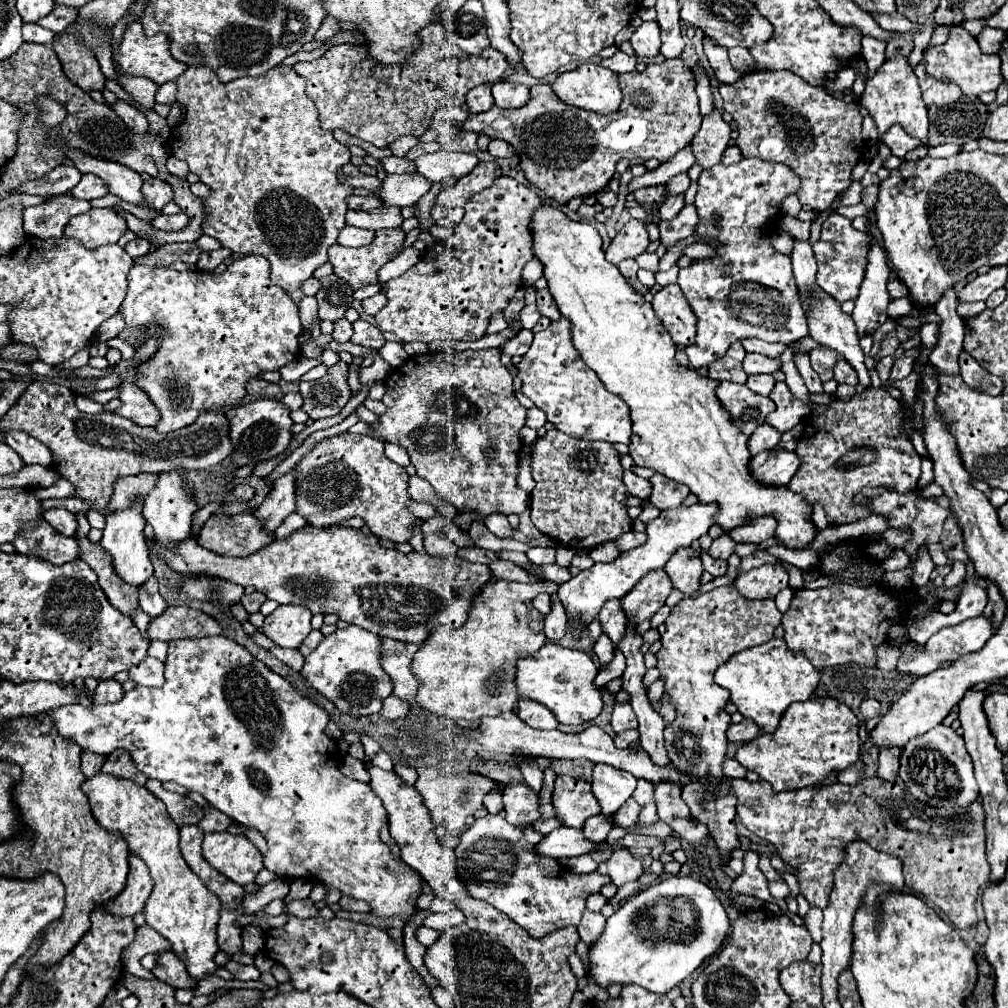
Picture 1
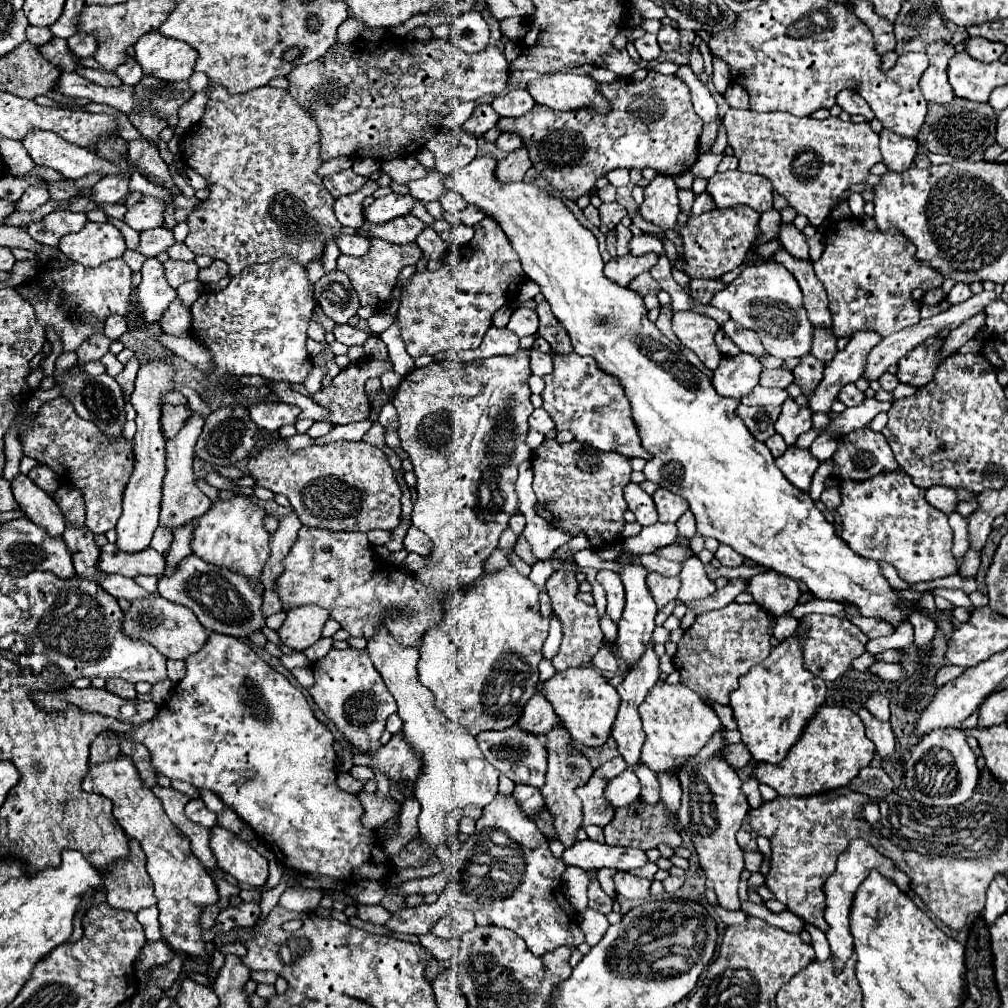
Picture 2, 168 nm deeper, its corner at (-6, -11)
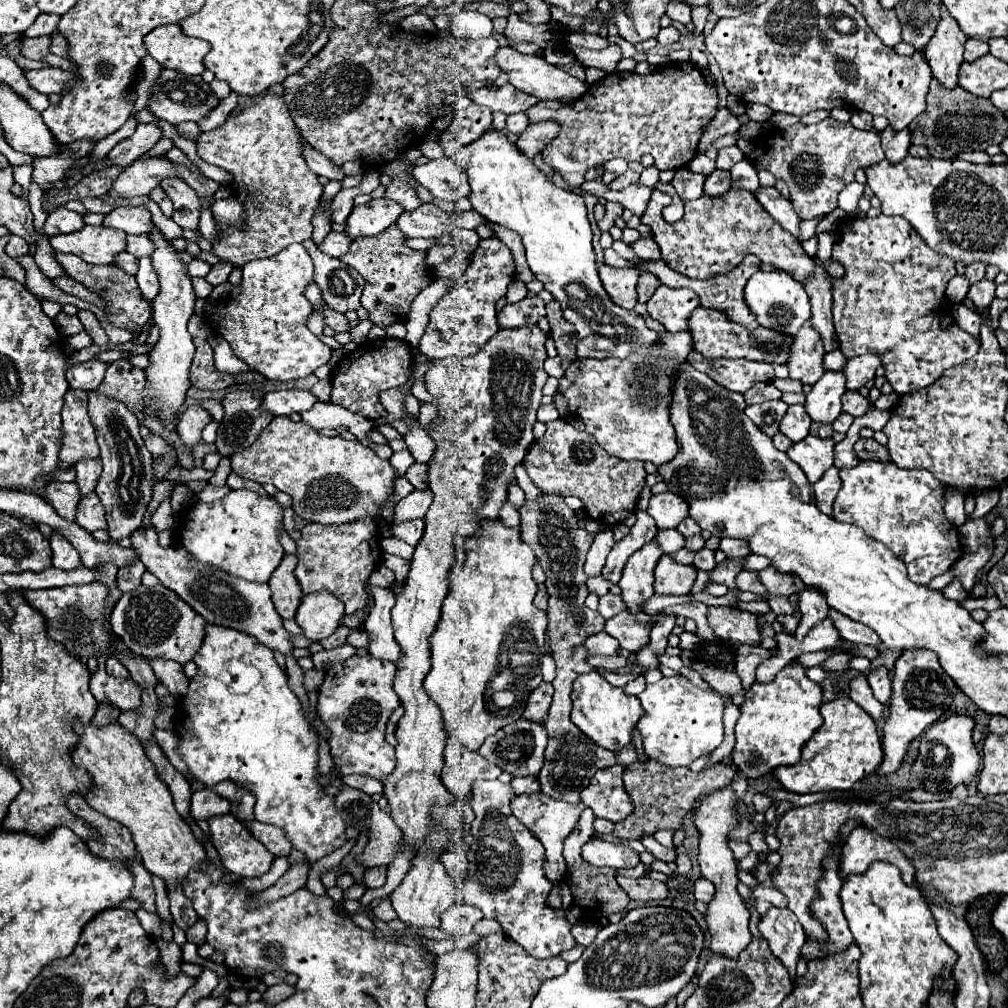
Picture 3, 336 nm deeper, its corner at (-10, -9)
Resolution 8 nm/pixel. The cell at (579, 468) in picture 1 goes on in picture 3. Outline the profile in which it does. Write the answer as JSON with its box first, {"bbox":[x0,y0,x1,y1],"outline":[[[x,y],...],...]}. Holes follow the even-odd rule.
{"bbox":[524,419,644,527],"outline":[[[562,419],[552,421],[546,427],[544,437],[532,443],[524,459],[524,469],[534,485],[542,493],[558,493],[562,497],[574,495],[582,499],[584,511],[604,527],[614,527],[630,517],[636,511],[636,503],[644,487],[644,463],[612,457],[598,445],[598,441],[594,441],[590,433],[576,431]]]}

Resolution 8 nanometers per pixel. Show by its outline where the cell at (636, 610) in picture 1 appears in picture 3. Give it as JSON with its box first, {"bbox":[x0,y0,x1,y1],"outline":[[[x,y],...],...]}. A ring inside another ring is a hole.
{"bbox":[656,555,696,595],"outline":[[[662,555],[656,565],[656,595],[688,595],[696,579],[696,569],[692,565],[680,565],[668,555]]]}

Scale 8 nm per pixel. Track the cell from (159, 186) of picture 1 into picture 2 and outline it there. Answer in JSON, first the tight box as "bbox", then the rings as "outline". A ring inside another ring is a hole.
{"bbox":[124,195,166,233],"outline":[[[144,195],[136,205],[132,205],[126,211],[124,223],[130,225],[138,233],[146,231],[146,229],[162,227],[164,225],[164,209],[166,209],[166,203],[162,199]]]}

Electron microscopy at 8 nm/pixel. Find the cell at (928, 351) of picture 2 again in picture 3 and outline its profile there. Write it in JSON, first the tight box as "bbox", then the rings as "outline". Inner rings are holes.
{"bbox":[830,215,980,395],"outline":[[[878,215],[878,217],[864,217],[864,219],[844,219],[842,223],[838,223],[836,227],[836,241],[834,241],[834,249],[832,249],[832,261],[838,261],[844,267],[844,277],[840,279],[830,279],[832,281],[832,313],[834,313],[834,327],[836,327],[836,335],[840,341],[840,351],[846,355],[846,359],[858,357],[862,353],[880,353],[882,355],[882,365],[886,367],[886,379],[890,381],[890,385],[894,387],[894,391],[898,395],[906,395],[906,393],[914,393],[918,389],[924,389],[928,385],[932,385],[946,369],[960,365],[966,359],[972,359],[978,349],[980,349],[980,341],[974,339],[970,333],[962,331],[958,325],[952,325],[948,329],[940,327],[940,303],[938,299],[944,297],[944,289],[948,285],[948,281],[956,275],[956,261],[952,261],[952,257],[944,257],[940,253],[934,253],[932,249],[928,249],[928,245],[922,241],[922,237],[918,237],[918,233],[914,233],[912,225],[904,219],[904,217],[886,217],[886,215]]]}

